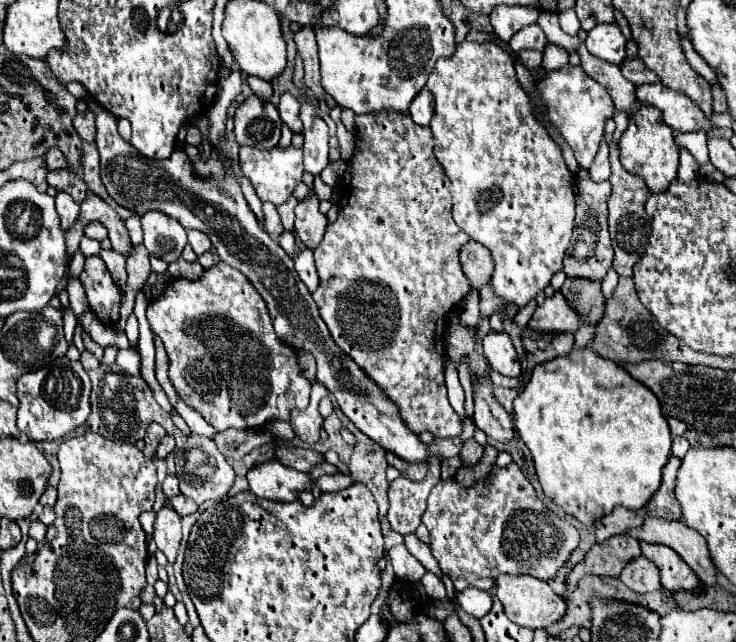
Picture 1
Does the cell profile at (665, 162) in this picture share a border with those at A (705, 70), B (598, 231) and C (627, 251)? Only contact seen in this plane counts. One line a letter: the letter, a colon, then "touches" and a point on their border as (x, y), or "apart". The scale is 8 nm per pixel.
A: apart
B: apart
C: touches (629, 171)

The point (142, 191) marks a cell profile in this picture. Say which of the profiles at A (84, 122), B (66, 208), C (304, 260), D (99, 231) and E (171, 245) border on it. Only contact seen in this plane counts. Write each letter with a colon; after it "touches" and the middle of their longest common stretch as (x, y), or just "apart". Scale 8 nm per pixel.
A: touches (95, 122)
B: apart
C: touches (299, 277)
D: apart
E: touches (166, 215)

